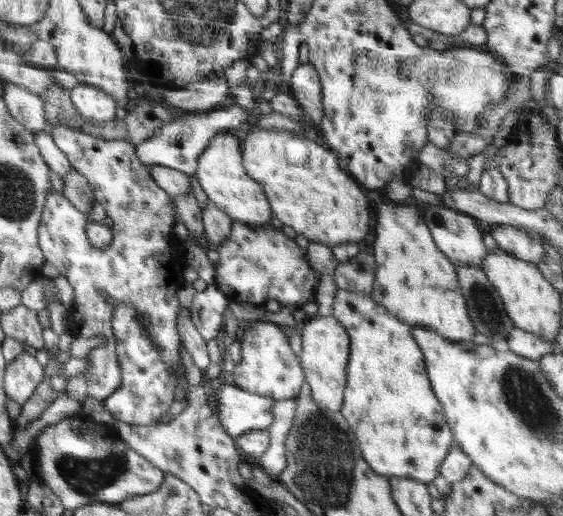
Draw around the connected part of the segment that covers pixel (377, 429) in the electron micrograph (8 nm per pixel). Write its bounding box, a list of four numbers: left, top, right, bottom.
[331,289,454,484]

